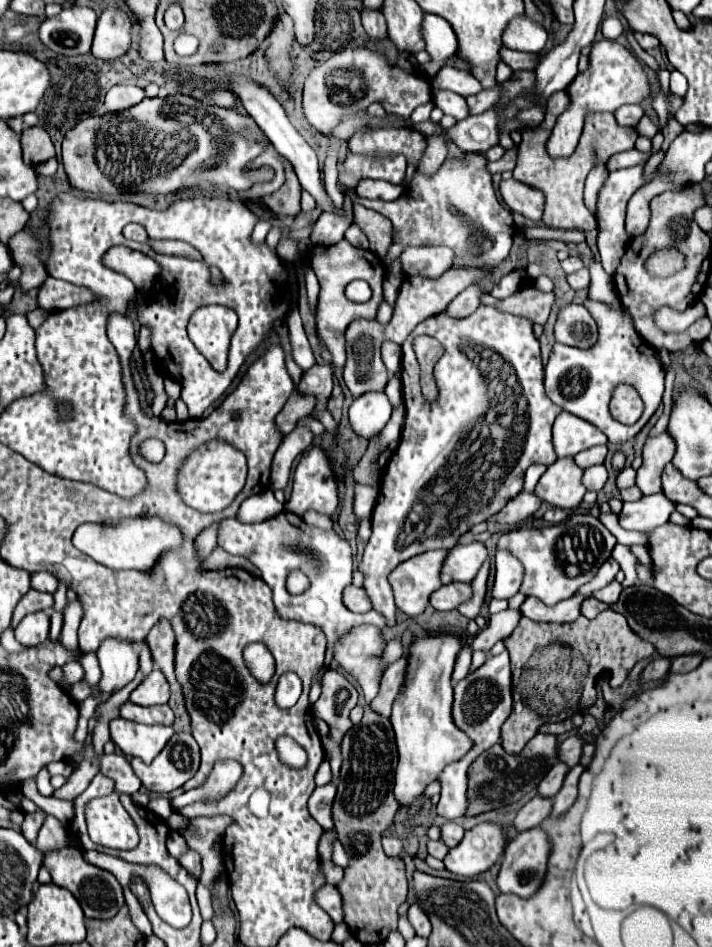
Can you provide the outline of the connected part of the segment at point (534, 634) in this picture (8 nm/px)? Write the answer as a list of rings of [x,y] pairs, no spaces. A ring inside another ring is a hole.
[[[603,610],[593,620],[579,616],[569,624],[545,624],[521,618],[521,624],[517,624],[503,644],[511,654],[513,674],[513,712],[501,728],[501,746],[507,754],[519,754],[541,724],[565,720],[593,706],[599,674],[609,674],[611,686],[617,688],[639,660],[655,654],[655,648],[639,638],[629,628],[625,616],[615,610]]]

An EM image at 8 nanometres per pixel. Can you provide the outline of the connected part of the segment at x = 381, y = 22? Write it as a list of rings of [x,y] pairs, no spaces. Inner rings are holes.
[[[365,8],[361,10],[361,20],[363,20],[363,28],[371,38],[385,38],[387,36],[387,24],[383,18],[381,10],[371,10]]]

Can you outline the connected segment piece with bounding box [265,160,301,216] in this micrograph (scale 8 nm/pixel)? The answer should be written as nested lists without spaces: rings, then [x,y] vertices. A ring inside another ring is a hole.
[[[283,160],[285,164],[285,172],[287,172],[287,180],[281,186],[281,190],[277,190],[275,194],[265,198],[265,204],[275,210],[277,214],[285,214],[285,216],[297,216],[301,212],[299,200],[301,200],[301,184],[297,180],[297,176],[293,174],[293,168],[289,168],[289,164]]]

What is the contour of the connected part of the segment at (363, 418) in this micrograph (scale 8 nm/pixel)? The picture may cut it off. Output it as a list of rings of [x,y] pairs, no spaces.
[[[367,392],[353,400],[349,408],[349,424],[357,436],[369,440],[385,428],[391,410],[393,408],[385,392]]]

